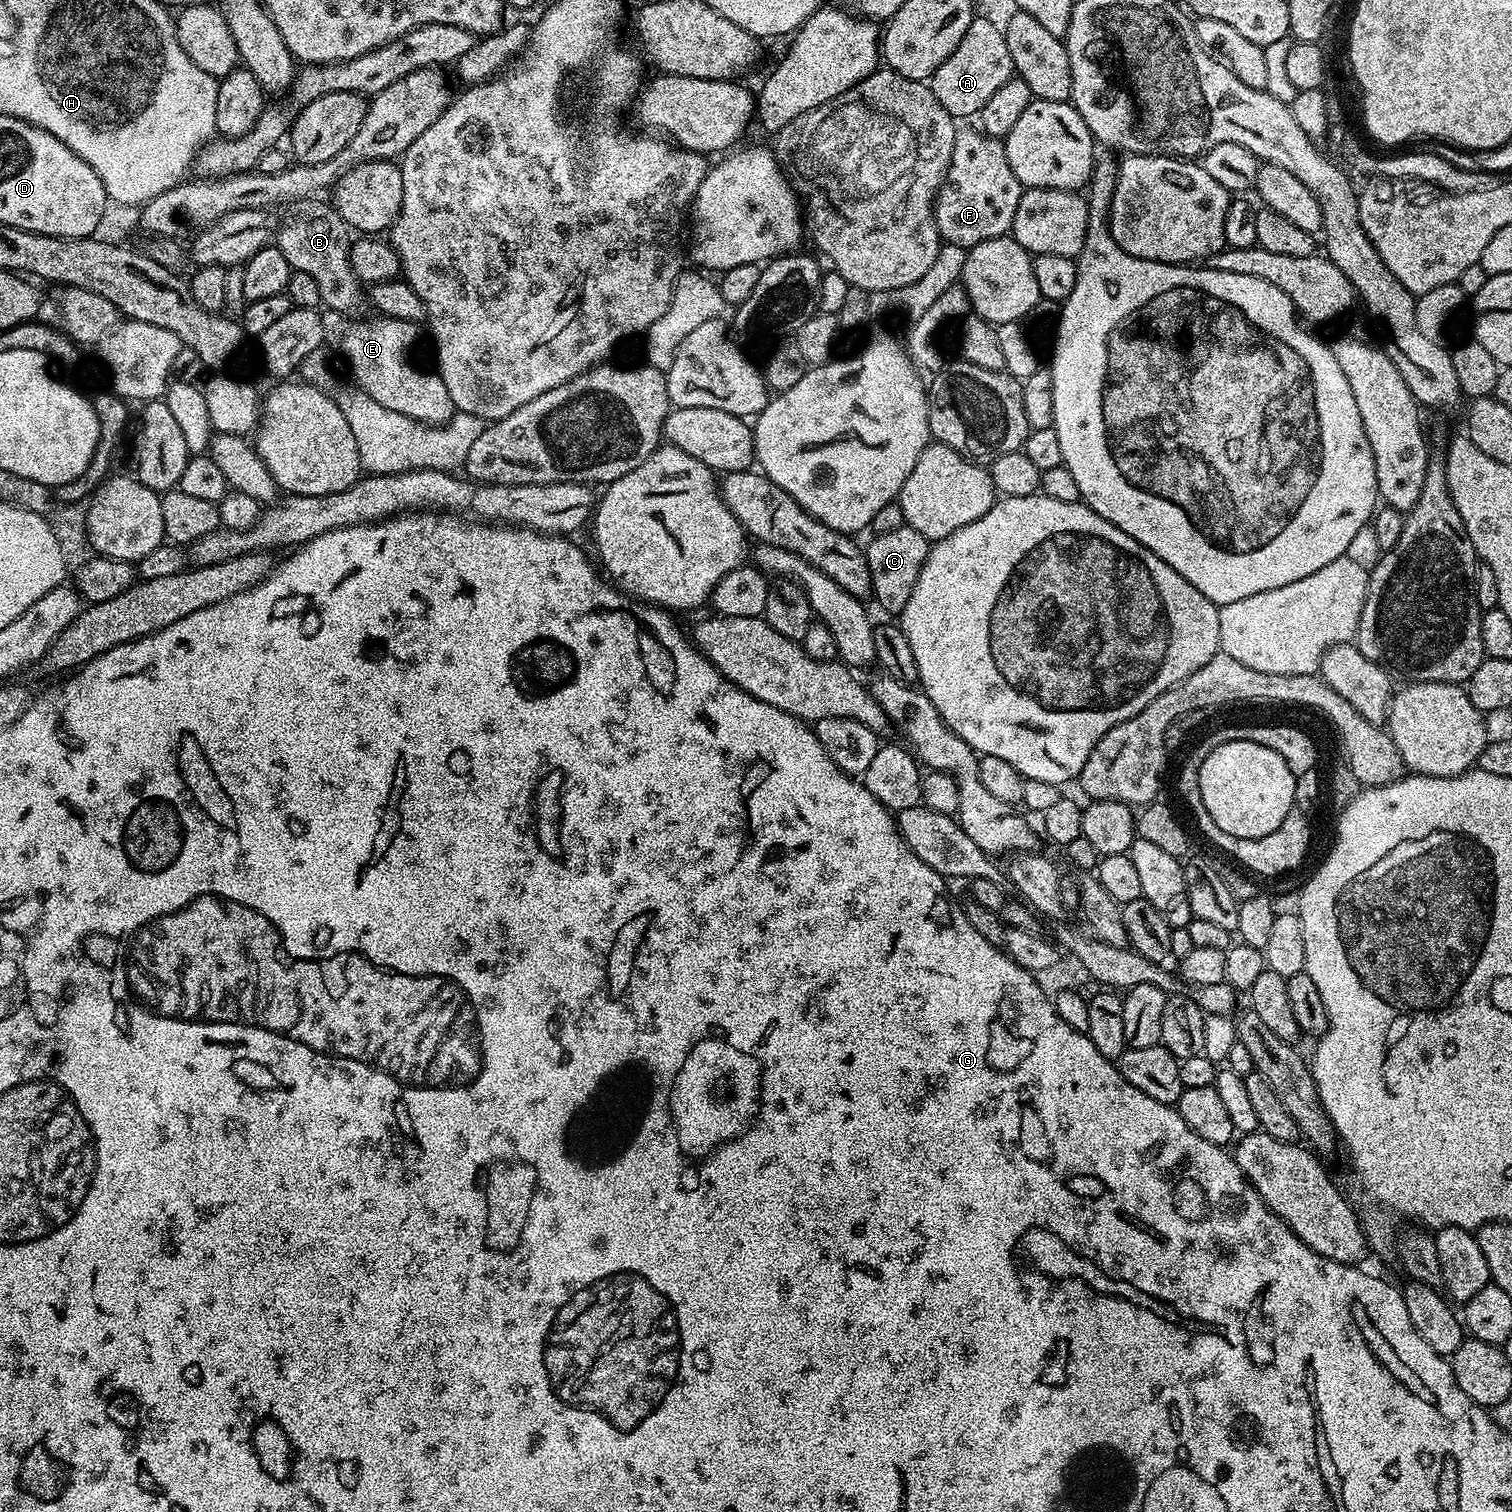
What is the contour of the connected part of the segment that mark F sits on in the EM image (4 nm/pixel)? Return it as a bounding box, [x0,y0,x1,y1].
[934,126,1021,249]

